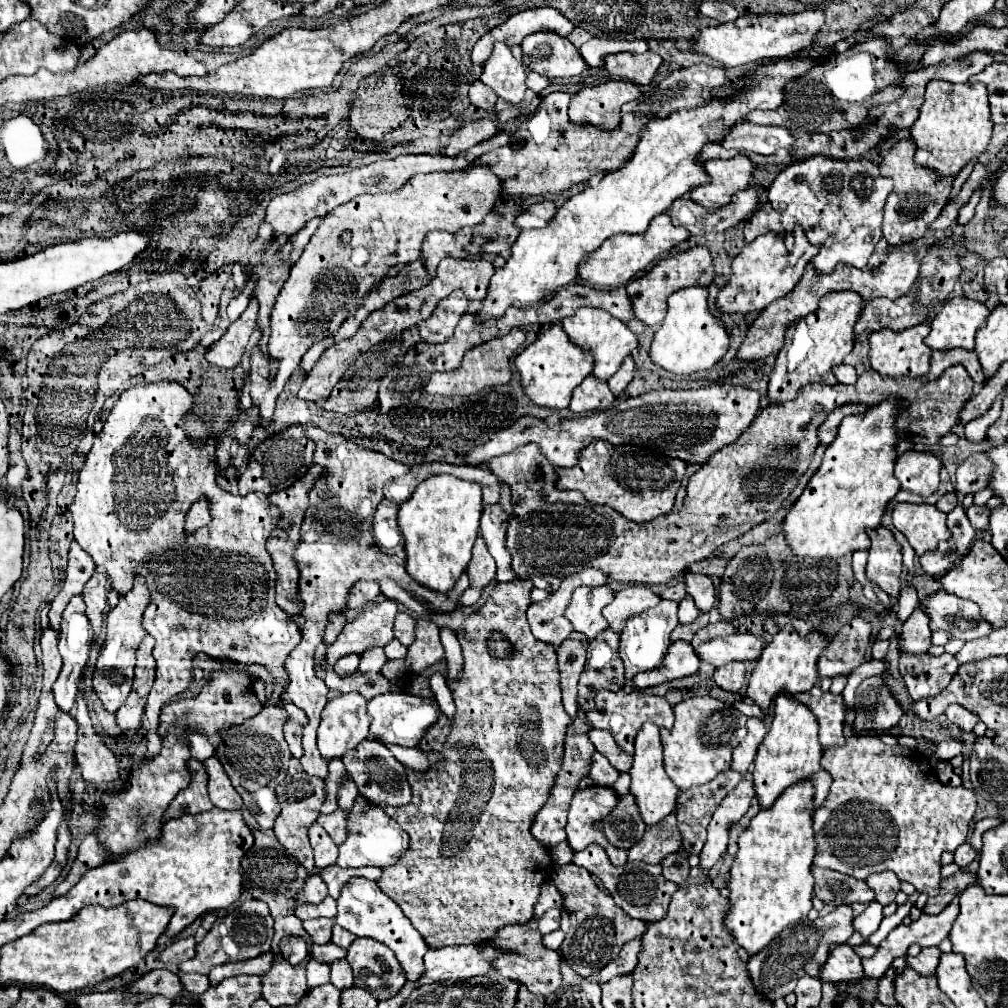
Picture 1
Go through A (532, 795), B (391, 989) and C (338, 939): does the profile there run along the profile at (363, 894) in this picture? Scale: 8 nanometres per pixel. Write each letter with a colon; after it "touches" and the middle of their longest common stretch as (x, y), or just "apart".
A: touches (403, 912)
B: touches (391, 950)
C: touches (347, 930)

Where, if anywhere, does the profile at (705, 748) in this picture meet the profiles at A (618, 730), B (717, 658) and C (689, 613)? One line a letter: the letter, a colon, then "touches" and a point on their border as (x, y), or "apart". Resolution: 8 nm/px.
A: touches (673, 721)
B: apart
C: apart

